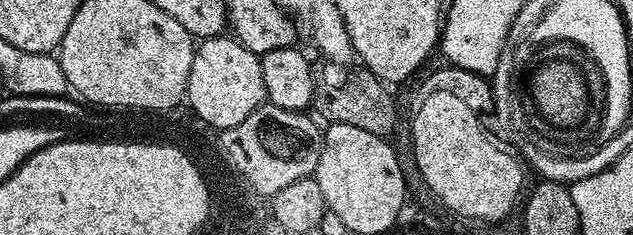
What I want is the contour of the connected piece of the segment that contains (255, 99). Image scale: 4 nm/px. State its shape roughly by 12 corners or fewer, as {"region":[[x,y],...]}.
{"region":[[228,35],[193,50],[186,101],[217,131],[267,95],[259,56]]}

